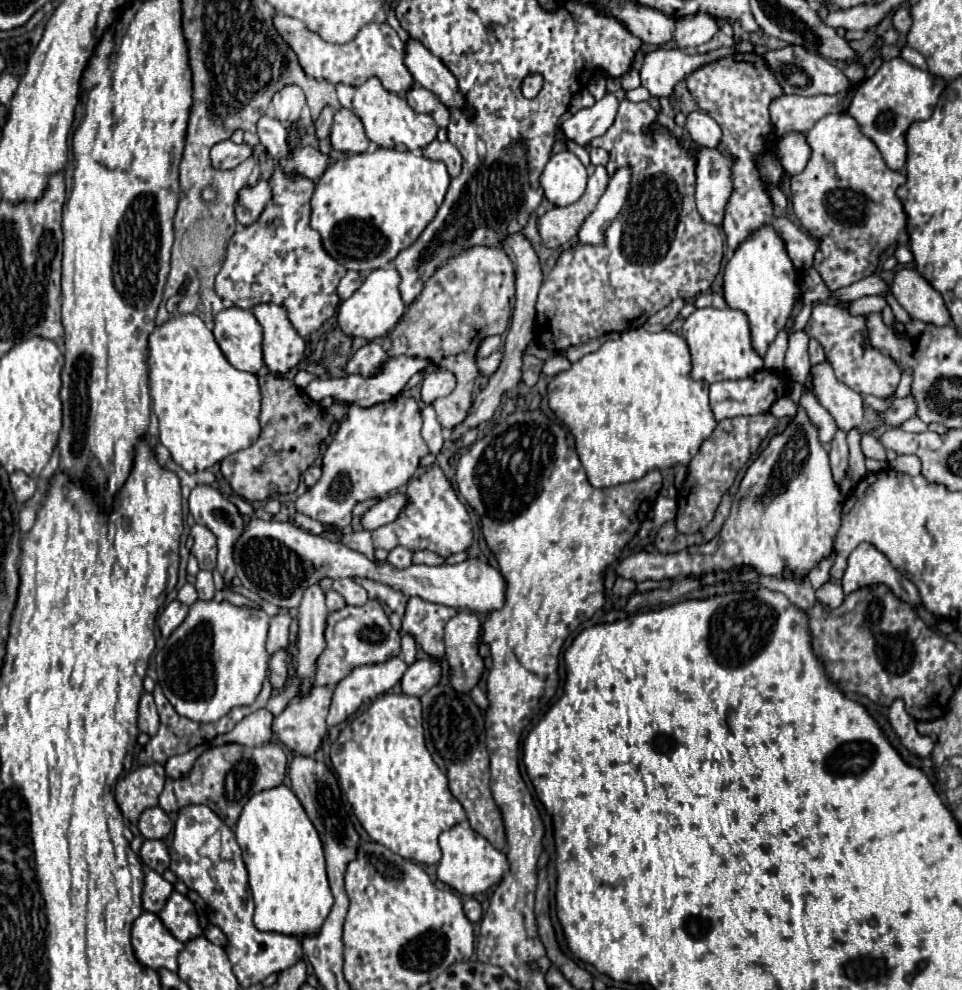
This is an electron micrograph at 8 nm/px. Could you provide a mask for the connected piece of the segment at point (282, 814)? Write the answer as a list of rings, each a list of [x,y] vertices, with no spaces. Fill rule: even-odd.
[[[280,785],[252,795],[238,819],[236,839],[242,847],[256,903],[254,925],[260,931],[276,931],[300,939],[318,935],[334,897],[328,885],[322,841],[292,789]]]

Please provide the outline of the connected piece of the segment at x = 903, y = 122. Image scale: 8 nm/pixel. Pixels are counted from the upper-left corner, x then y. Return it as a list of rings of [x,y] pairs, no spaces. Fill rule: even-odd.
[[[890,59],[884,61],[884,65],[878,69],[878,73],[856,85],[854,99],[848,107],[848,115],[852,115],[860,127],[860,131],[870,137],[876,147],[880,149],[886,165],[892,171],[904,171],[906,167],[906,131],[916,121],[926,121],[944,91],[946,81],[942,77],[936,77],[928,71],[920,71],[918,67],[910,65],[904,59]]]

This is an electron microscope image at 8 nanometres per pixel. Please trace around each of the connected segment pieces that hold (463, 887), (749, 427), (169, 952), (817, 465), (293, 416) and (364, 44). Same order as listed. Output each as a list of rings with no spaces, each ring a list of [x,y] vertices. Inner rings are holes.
[[[456,825],[444,831],[440,835],[440,849],[442,849],[442,859],[438,863],[436,875],[442,883],[450,885],[462,895],[476,895],[476,893],[488,891],[508,871],[506,855],[494,849],[482,835],[472,831],[468,825]]]
[[[754,415],[754,417],[734,417],[734,419],[722,419],[712,433],[710,439],[706,439],[688,465],[686,481],[682,483],[678,491],[678,513],[676,513],[676,529],[684,535],[692,535],[700,529],[704,529],[712,517],[714,511],[722,499],[722,495],[732,487],[740,467],[746,465],[746,461],[760,449],[762,441],[768,437],[770,431],[774,431],[780,425],[778,417],[774,415]]]
[[[144,911],[134,921],[132,947],[134,947],[134,955],[140,965],[150,967],[154,971],[158,971],[158,969],[178,971],[176,955],[178,955],[180,947],[184,947],[184,943],[178,941],[162,925],[158,915]]]
[[[798,407],[798,415],[788,423],[786,431],[776,435],[748,467],[734,495],[732,511],[716,539],[668,555],[640,551],[620,561],[616,575],[632,581],[660,581],[752,567],[762,575],[784,577],[784,571],[788,571],[788,577],[804,579],[834,551],[842,501],[844,495],[832,477],[828,453],[818,441],[818,431],[804,409]]]
[[[264,375],[258,377],[262,393],[260,437],[246,449],[228,455],[220,463],[222,475],[230,481],[236,495],[246,501],[264,501],[272,493],[296,491],[300,475],[314,463],[320,443],[330,435],[330,423],[324,421],[324,411],[290,379]]]
[[[274,15],[272,21],[280,37],[296,53],[300,67],[304,69],[308,77],[324,79],[334,85],[346,83],[352,87],[362,85],[370,77],[378,77],[382,87],[392,93],[404,93],[414,83],[410,71],[404,67],[404,43],[388,23],[368,23],[358,31],[358,35],[352,41],[344,45],[332,45],[322,41],[316,33],[308,31],[304,23],[300,23],[298,19],[292,19],[286,15]]]

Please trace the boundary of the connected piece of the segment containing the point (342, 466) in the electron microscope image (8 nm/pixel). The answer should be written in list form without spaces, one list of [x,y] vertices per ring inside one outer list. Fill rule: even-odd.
[[[398,395],[396,399],[372,407],[350,405],[346,419],[342,419],[338,425],[322,457],[320,481],[296,501],[298,513],[308,515],[320,523],[346,527],[356,503],[374,497],[386,497],[388,493],[406,485],[420,469],[420,461],[430,453],[420,435],[420,429],[420,405],[408,395]]]

